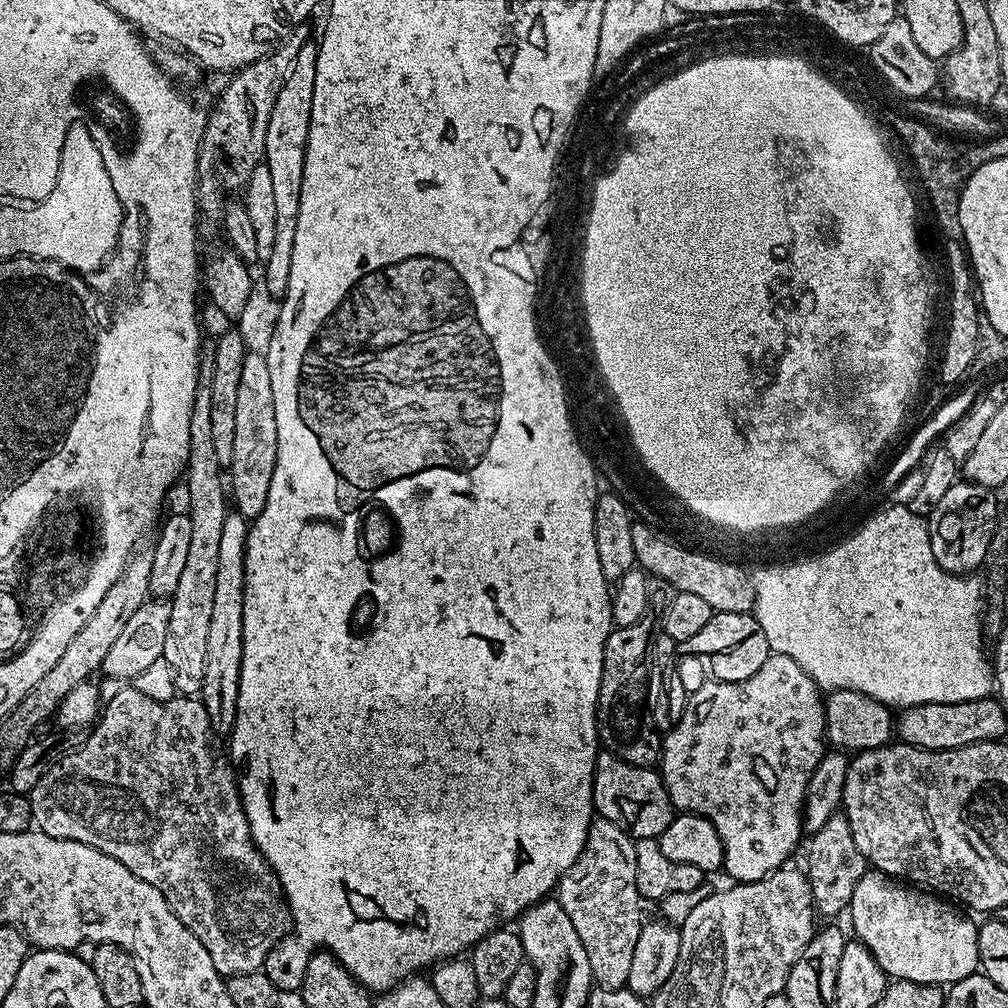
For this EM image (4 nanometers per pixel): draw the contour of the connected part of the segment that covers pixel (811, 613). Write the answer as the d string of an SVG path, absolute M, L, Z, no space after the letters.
M903 503L896 504L893 508L881 507L878 519L872 520L870 527L864 528L864 533L856 536L854 543L847 544L842 551L833 553L830 558L812 562L810 566L771 568L767 574L753 571L752 581L756 595L754 615L762 626L762 634L766 634L769 649L778 654L786 654L788 658L794 658L794 662L798 662L798 666L802 666L810 674L813 682L825 693L854 690L858 694L866 694L888 705L893 710L903 710L912 708L916 704L957 704L982 700L993 691L992 665L986 655L984 635L980 631L981 612L984 610L981 581L972 574L956 575L944 572L931 550L927 519L914 514Z

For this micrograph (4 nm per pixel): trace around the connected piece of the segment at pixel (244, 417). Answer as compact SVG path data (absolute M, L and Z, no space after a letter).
M248 350L244 354L238 382L238 402L234 402L234 458L230 469L230 500L235 511L242 513L245 520L251 522L262 514L277 462L278 422L274 414L274 389L270 382L268 358Z

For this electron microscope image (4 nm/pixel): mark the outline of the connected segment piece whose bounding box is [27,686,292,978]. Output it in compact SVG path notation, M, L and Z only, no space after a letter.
M125 686L106 703L102 715L87 735L69 756L62 757L57 764L55 761L49 767L48 772L42 774L38 786L34 786L34 790L27 793L33 825L50 838L62 838L63 840L82 842L86 846L94 846L98 850L110 854L110 858L118 858L118 862L122 862L122 866L126 866L126 870L130 870L138 878L142 878L142 882L150 882L150 886L154 886L154 890L158 890L164 895L176 917L191 930L194 938L198 938L198 942L202 942L202 946L206 946L206 950L221 976L231 978L261 971L270 950L282 937L288 935L292 922L292 911L288 908L288 901L284 899L284 891L274 870L268 865L252 837L244 803L240 800L237 773L225 757L224 761L222 757L216 756L215 750L212 749L214 733L210 718L204 709L203 699L177 695L172 700L155 701L154 698L142 694L140 690L136 690L132 686Z

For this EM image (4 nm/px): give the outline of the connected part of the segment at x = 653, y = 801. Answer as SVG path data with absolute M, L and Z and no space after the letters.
M607 750L596 757L592 806L599 819L614 822L614 826L636 840L656 840L664 833L666 826L670 826L674 815L672 799L655 767L639 768L619 760Z

